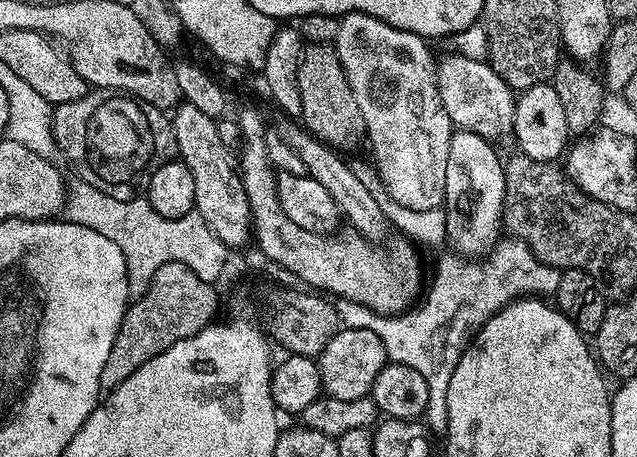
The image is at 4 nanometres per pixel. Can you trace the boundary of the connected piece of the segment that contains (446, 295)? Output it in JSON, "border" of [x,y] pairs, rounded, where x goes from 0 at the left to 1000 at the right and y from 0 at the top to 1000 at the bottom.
{"border":[[[790,521],[790,532],[782,532],[761,560],[758,575],[724,575],[719,567],[694,567],[681,584],[681,613],[673,613],[659,661],[642,685],[626,689],[593,689],[575,672],[568,672],[559,659],[532,652],[527,670],[531,694],[537,716],[553,720],[584,720],[597,746],[603,746],[603,764],[611,792],[637,799],[641,807],[653,807],[659,825],[675,853],[672,886],[666,923],[683,954],[694,956],[700,947],[700,915],[703,912],[703,834],[710,834],[710,816],[722,790],[722,781],[732,768],[738,744],[750,731],[750,722],[761,711],[785,676],[791,676],[808,654],[827,650],[868,650],[873,641],[873,624],[879,624],[882,593],[873,584],[862,584],[851,575],[835,551],[832,538],[815,523]]]}

